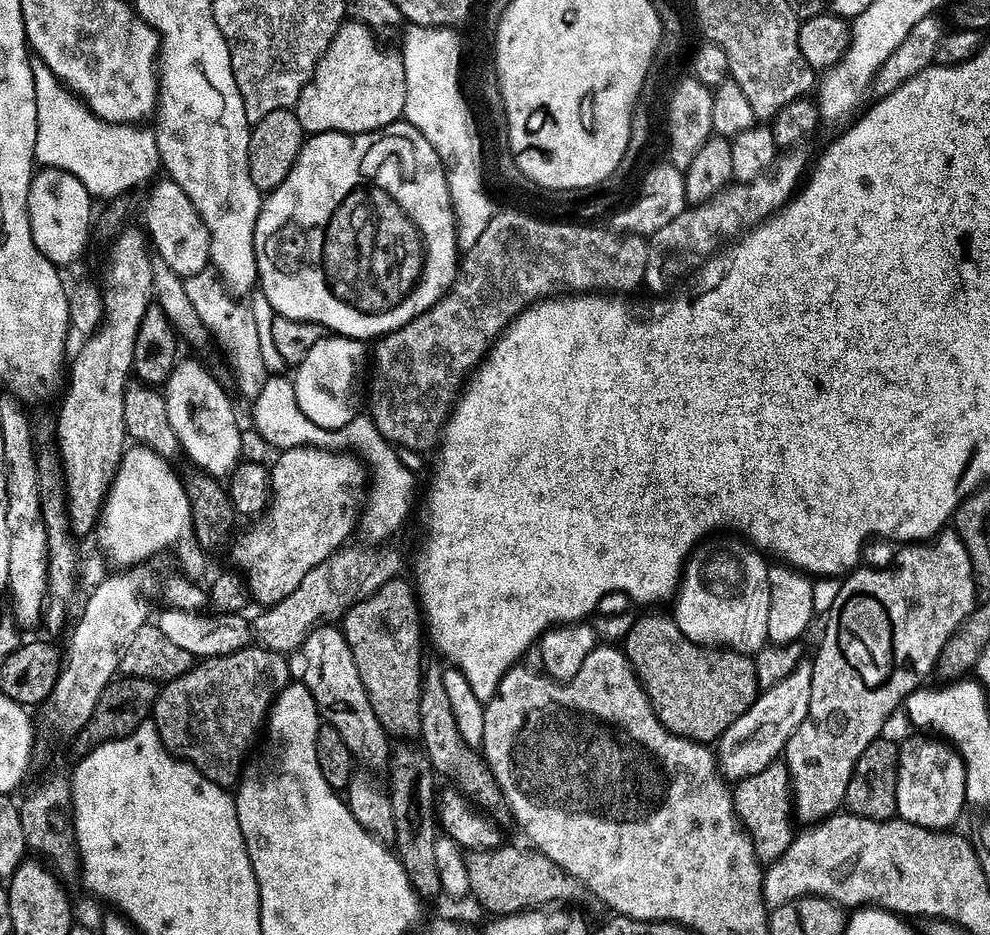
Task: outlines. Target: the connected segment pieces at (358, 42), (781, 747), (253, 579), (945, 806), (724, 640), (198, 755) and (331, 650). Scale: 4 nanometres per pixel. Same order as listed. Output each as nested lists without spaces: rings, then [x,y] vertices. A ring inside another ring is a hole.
[[[342,24],[294,107],[306,134],[321,136],[327,132],[346,132],[350,136],[361,136],[364,132],[380,132],[405,119],[406,92],[400,92],[400,96],[388,96],[388,92],[380,92],[380,88],[376,88],[376,92],[368,92],[368,88],[364,88],[364,84],[388,84],[389,49],[380,48],[375,34],[365,24]]]
[[[804,662],[784,681],[761,691],[754,706],[750,706],[750,710],[742,714],[718,741],[718,764],[725,781],[742,781],[748,776],[762,774],[762,770],[787,753],[790,738],[798,734],[802,722],[806,722],[806,714],[810,714],[811,689],[812,664]]]
[[[290,448],[279,453],[280,461],[271,465],[272,499],[270,507],[255,521],[248,536],[240,540],[232,556],[241,573],[246,577],[251,599],[263,606],[273,606],[294,593],[306,576],[315,567],[321,566],[335,552],[347,545],[353,538],[352,531],[358,528],[358,508],[356,512],[356,492],[365,491],[369,473],[365,465],[355,455],[337,454],[322,448]]]
[[[912,740],[899,745],[896,816],[931,832],[946,832],[957,827],[955,824],[964,816],[964,804],[969,803],[968,771],[951,744],[936,740]]]
[[[720,538],[713,552],[708,552],[704,560],[700,554],[693,555],[684,569],[684,579],[680,582],[675,597],[676,625],[690,638],[690,642],[702,644],[706,648],[723,648],[733,652],[757,654],[769,643],[769,617],[771,604],[770,564],[764,560],[765,553],[755,549],[740,538]]]
[[[249,646],[234,654],[201,659],[184,677],[161,687],[154,709],[156,733],[161,744],[176,759],[194,765],[210,782],[225,790],[231,789],[241,779],[249,763],[248,751],[256,744],[256,731],[259,728],[261,731],[276,697],[293,679],[286,661],[283,655],[268,651],[263,646]]]
[[[321,626],[309,634],[302,647],[304,654],[304,676],[302,682],[310,690],[318,706],[323,723],[340,735],[348,747],[353,761],[369,773],[380,772],[389,767],[393,747],[388,746],[388,731],[378,722],[374,706],[370,706],[370,694],[362,686],[362,674],[358,674],[358,662],[346,642],[343,631],[336,626]]]

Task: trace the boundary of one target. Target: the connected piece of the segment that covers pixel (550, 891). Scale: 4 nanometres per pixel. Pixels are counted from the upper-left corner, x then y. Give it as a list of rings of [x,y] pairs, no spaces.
[[[531,847],[507,848],[491,852],[473,852],[468,856],[469,890],[492,916],[507,917],[533,910],[548,910],[551,904],[564,904],[576,896],[577,881],[557,864],[550,862],[546,854]]]

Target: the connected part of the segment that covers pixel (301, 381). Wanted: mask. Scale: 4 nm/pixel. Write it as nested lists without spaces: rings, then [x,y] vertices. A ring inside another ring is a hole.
[[[329,335],[327,339],[318,342],[313,349],[306,354],[305,358],[295,369],[294,387],[296,389],[296,401],[298,406],[306,414],[316,414],[312,412],[332,412],[332,421],[330,421],[333,429],[339,430],[348,424],[351,424],[354,417],[361,411],[362,396],[360,400],[360,387],[365,387],[366,376],[364,380],[364,367],[369,367],[370,352],[366,349],[365,341],[351,340],[348,336]]]

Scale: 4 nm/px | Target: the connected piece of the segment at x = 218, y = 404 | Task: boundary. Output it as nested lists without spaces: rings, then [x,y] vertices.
[[[181,361],[177,363],[171,378],[164,385],[164,393],[170,424],[178,435],[185,457],[188,456],[197,469],[201,469],[212,476],[217,478],[229,477],[239,467],[243,459],[241,444],[243,429],[242,424],[238,422],[234,406],[221,384],[202,365],[196,362]]]

